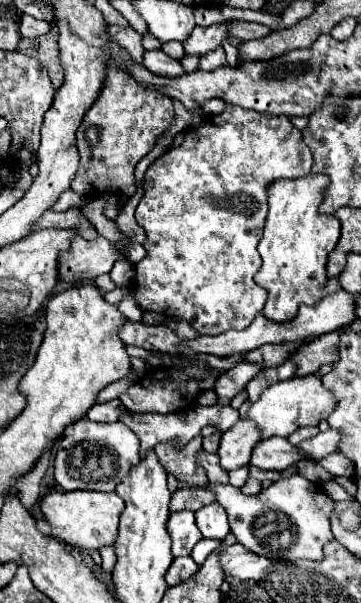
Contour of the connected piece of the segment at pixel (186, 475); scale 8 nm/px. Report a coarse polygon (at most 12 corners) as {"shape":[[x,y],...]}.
{"shape":[[202,436],[182,448],[158,448],[162,466],[190,486],[208,482],[204,468],[194,458]]}

